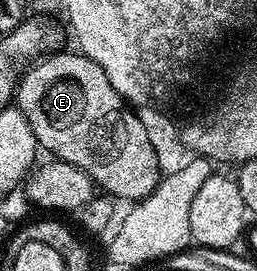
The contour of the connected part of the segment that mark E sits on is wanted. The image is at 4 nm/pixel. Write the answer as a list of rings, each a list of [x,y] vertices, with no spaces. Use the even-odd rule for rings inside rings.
[[[65,51],[52,53],[36,61],[22,73],[16,83],[16,106],[29,120],[34,138],[39,142],[42,151],[48,151],[51,153],[48,155],[58,161],[81,168],[104,193],[116,199],[129,200],[128,202],[141,201],[156,189],[161,179],[157,156],[145,126],[138,113],[113,88],[99,64],[89,60],[81,52]]]

